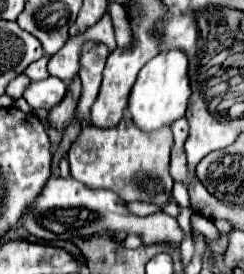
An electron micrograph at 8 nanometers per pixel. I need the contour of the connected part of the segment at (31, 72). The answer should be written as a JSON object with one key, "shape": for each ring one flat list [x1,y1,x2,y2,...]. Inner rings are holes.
{"shape":[[42,56,42,58,36,60,34,64,30,64,30,66,24,70,24,74,26,74,30,80,44,80,44,78,48,78,50,74,48,74,48,70,46,70,46,62,48,62,48,56]]}

